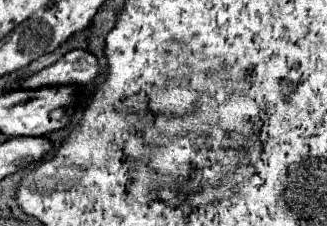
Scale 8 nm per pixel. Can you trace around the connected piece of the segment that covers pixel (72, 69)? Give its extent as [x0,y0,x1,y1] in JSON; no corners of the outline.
[20,50,100,90]

